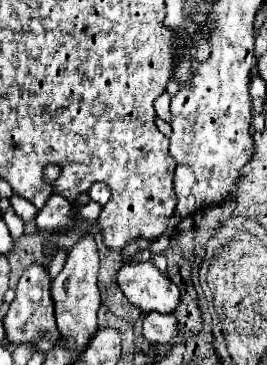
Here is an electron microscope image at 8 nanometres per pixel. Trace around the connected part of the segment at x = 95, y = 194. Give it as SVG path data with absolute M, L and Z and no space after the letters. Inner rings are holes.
M98 182L98 184L94 184L92 188L90 188L90 198L92 200L96 200L100 206L104 206L108 200L110 200L110 190L106 188L106 184L102 184L102 182Z

